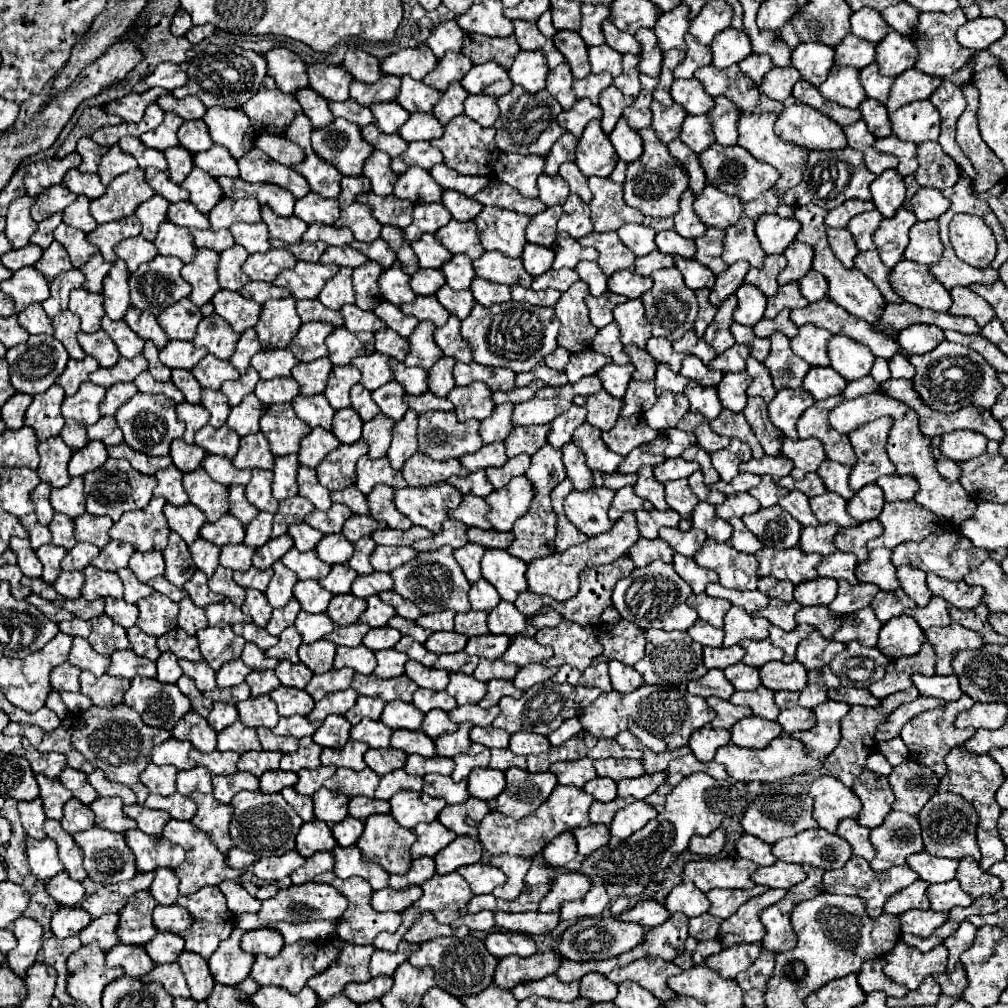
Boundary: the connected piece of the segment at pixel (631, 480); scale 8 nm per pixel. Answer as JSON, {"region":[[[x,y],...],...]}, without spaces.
{"region":[[[595,472],[593,474],[593,486],[599,488],[599,486],[605,486],[605,488],[611,488],[611,490],[619,490],[627,484],[635,484],[637,482],[637,476],[635,474],[619,474],[619,472],[613,472],[613,474],[603,474],[603,472]]]}

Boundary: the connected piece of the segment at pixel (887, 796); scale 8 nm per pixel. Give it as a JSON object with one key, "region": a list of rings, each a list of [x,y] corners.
{"region":[[[865,770],[857,778],[853,792],[859,796],[863,804],[863,810],[857,816],[857,822],[865,828],[877,828],[891,812],[891,804],[895,802],[895,796],[893,796],[893,790],[889,788],[887,778]]]}

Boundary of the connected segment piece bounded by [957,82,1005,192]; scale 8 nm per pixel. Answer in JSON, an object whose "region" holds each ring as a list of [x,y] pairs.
{"region":[[[971,82],[963,88],[963,96],[967,100],[967,108],[957,120],[957,142],[975,166],[975,172],[977,172],[975,188],[979,192],[985,192],[1005,176],[1005,166],[979,136],[977,122],[975,122],[977,106],[979,106],[979,92]]]}

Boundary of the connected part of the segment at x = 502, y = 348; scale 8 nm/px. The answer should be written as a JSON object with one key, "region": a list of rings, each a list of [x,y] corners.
{"region":[[[515,300],[489,308],[475,304],[469,318],[461,322],[461,336],[469,342],[475,362],[511,368],[513,372],[527,372],[543,364],[543,358],[557,348],[559,330],[561,322],[553,308],[535,306],[533,310],[533,304],[521,304]]]}

